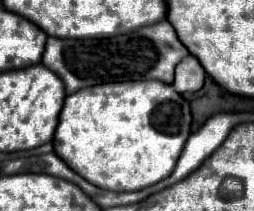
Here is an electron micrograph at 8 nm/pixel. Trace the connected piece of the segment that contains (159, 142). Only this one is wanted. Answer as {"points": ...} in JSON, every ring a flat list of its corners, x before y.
{"points":[[158,80,118,82,82,88,66,96,60,112,60,124,54,134,54,152,88,182,114,192,134,192,166,178,180,158,182,146,190,136,192,112,188,100,174,90,172,84]]}

